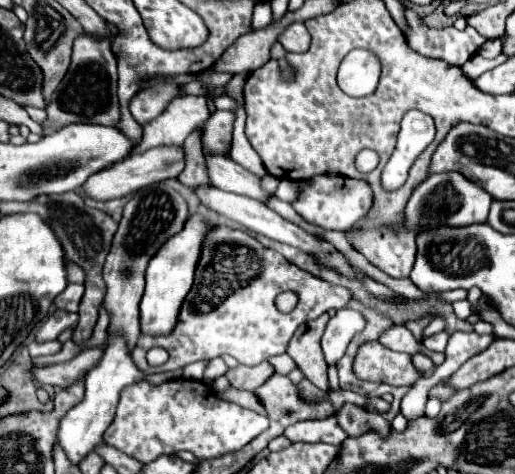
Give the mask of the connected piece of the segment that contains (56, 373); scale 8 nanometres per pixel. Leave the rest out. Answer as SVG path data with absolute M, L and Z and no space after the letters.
M103 346L101 348L89 348L81 354L77 354L73 360L63 362L63 364L47 364L47 366L31 366L31 376L41 384L41 386L59 386L59 388L67 388L71 386L77 378L85 376L87 370L91 370L103 354Z

